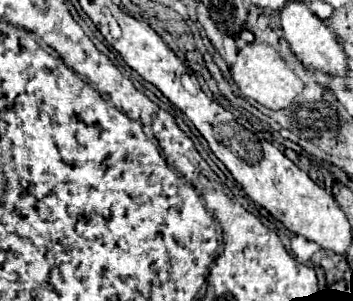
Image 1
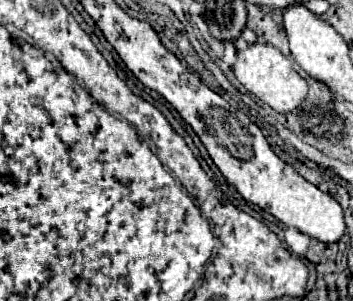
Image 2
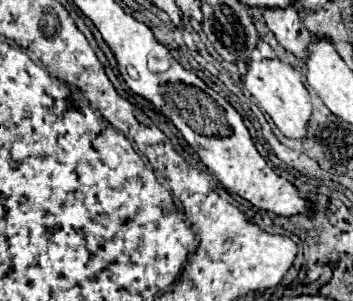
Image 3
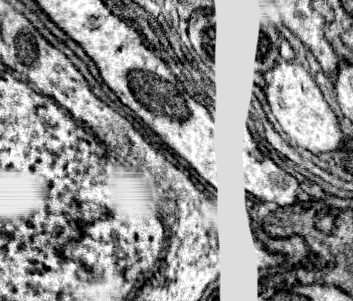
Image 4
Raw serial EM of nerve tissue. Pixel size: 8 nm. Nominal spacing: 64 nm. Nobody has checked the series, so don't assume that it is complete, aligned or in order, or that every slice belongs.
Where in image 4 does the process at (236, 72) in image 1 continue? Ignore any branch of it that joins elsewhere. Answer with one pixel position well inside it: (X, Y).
(298, 107)

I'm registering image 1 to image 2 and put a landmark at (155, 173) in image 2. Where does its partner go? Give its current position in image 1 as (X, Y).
(157, 173)

